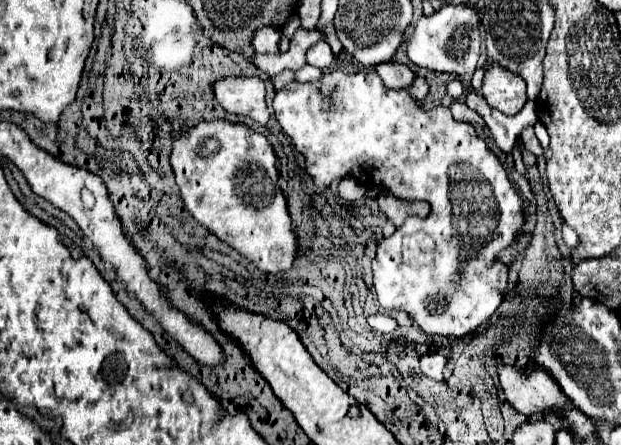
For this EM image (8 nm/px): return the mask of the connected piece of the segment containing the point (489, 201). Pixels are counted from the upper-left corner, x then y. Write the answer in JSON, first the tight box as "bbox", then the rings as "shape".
{"bbox":[273,71,525,339],"shape":[[[333,71],[317,83],[291,81],[277,91],[273,109],[279,125],[305,157],[305,171],[313,175],[317,187],[325,189],[335,179],[355,177],[363,185],[383,183],[397,197],[421,199],[431,205],[431,213],[425,219],[409,217],[391,237],[379,243],[373,259],[373,285],[381,307],[407,311],[425,333],[461,339],[487,325],[503,303],[503,291],[509,285],[509,265],[499,261],[499,253],[519,237],[525,223],[525,203],[475,127],[455,121],[443,105],[433,111],[421,109],[415,99],[425,95],[427,83],[421,77],[411,87],[395,91],[385,87],[375,71],[353,75]]]}

